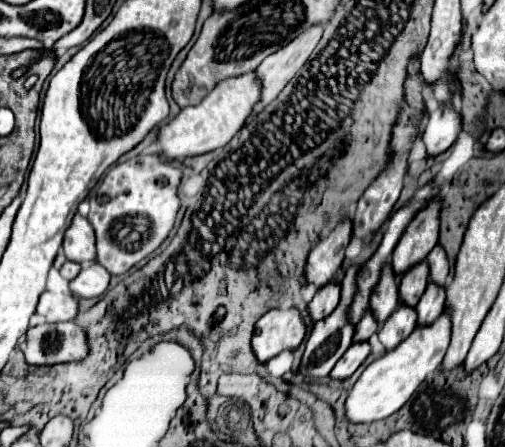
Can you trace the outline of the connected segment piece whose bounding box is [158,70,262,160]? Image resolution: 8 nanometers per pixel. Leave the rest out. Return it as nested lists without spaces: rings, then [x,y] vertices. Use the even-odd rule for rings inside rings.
[[[246,72],[228,80],[218,82],[218,86],[198,104],[184,108],[170,124],[162,126],[158,132],[158,142],[162,144],[162,158],[182,160],[188,156],[198,156],[226,146],[246,124],[248,116],[254,110],[254,104],[260,100],[262,82],[256,72]]]

